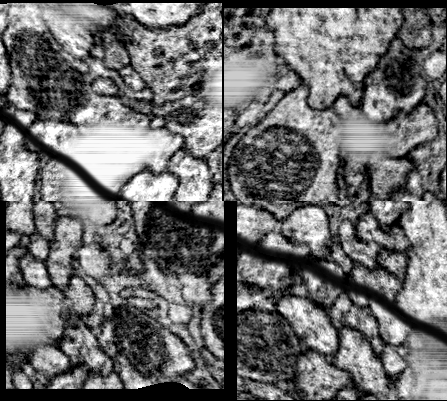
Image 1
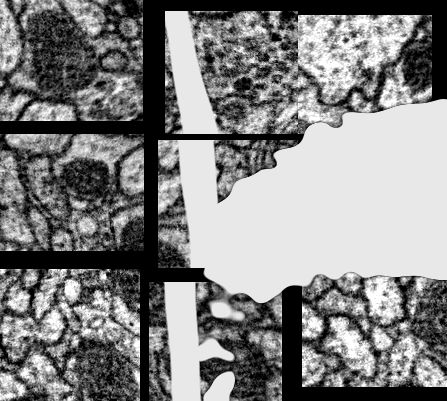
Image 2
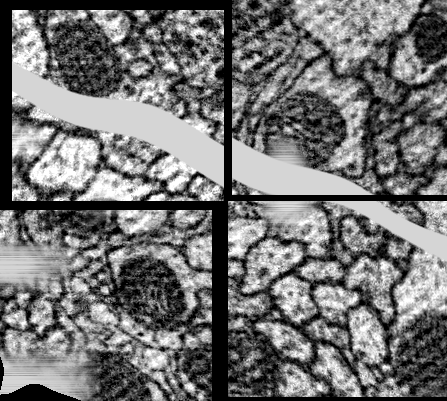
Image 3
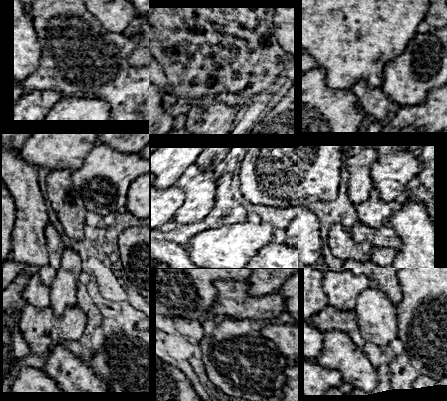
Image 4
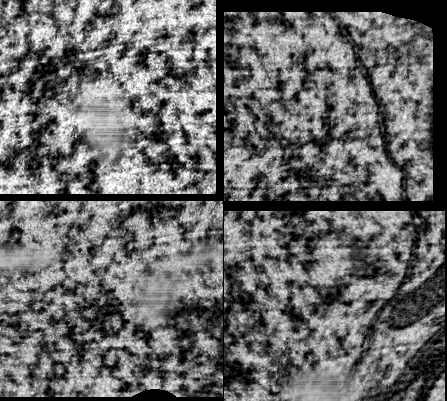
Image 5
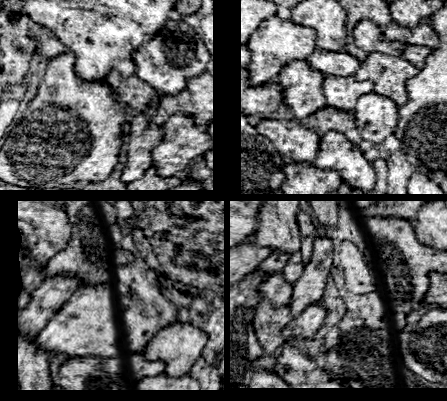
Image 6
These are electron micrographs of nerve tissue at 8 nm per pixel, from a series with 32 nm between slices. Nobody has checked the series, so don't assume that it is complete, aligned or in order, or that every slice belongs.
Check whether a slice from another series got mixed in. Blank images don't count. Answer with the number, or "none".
5

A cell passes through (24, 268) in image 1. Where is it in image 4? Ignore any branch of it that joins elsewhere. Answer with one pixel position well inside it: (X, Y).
(36, 293)

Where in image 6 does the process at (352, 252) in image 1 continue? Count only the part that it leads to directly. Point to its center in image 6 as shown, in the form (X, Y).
(368, 35)

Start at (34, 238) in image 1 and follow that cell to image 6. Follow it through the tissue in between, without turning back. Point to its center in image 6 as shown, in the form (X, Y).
(294, 268)

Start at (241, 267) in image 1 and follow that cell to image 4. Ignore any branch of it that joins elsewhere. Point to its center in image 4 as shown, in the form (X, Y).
(236, 303)

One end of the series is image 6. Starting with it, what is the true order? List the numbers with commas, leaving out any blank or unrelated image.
6, 4, 3, 2, 1

